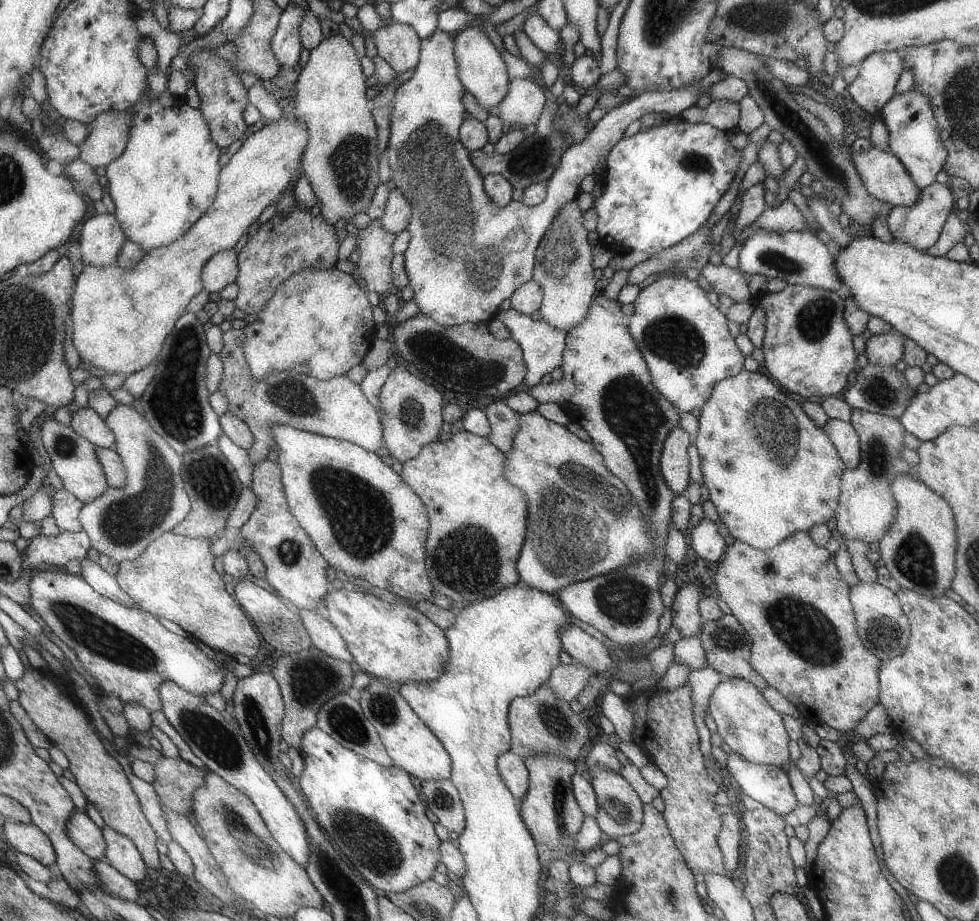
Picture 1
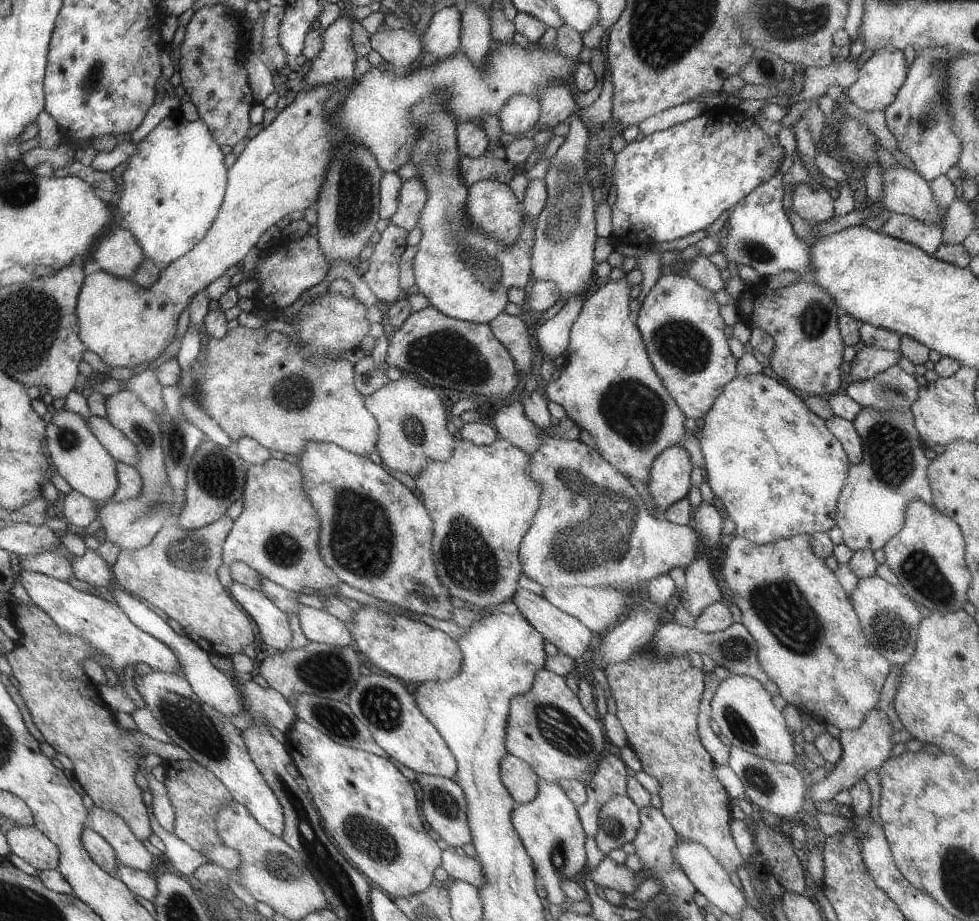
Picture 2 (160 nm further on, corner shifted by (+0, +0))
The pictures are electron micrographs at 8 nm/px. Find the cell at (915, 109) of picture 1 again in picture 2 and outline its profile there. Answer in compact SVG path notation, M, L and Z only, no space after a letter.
M943 47L925 48L909 66L908 79L896 93L896 99L884 109L885 125L895 138L898 150L910 158L919 176L929 182L960 160L960 138L952 132L951 118L945 108L944 84L941 70L950 50Z

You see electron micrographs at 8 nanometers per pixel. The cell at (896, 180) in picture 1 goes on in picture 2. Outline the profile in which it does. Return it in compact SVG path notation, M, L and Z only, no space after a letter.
M903 167L881 168L881 191L878 198L883 210L902 213L919 220L945 219L946 210L937 208L936 198L923 177Z

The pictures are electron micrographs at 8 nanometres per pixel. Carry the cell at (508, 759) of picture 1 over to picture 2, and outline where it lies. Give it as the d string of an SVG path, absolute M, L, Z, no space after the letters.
M511 754L505 756L500 762L500 778L515 805L526 804L536 799L539 791L538 777L523 760Z

